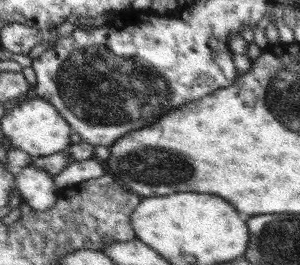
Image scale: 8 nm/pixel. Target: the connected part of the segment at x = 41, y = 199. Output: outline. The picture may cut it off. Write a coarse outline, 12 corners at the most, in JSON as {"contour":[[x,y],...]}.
{"contour":[[18,169],[16,189],[34,211],[56,202],[56,181],[47,171]]}

